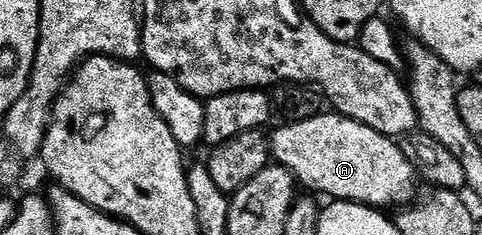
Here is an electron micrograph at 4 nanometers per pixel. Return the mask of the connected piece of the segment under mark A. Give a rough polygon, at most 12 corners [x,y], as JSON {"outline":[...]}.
{"outline":[[336,112],[286,121],[271,158],[306,191],[400,207],[417,171]]}

